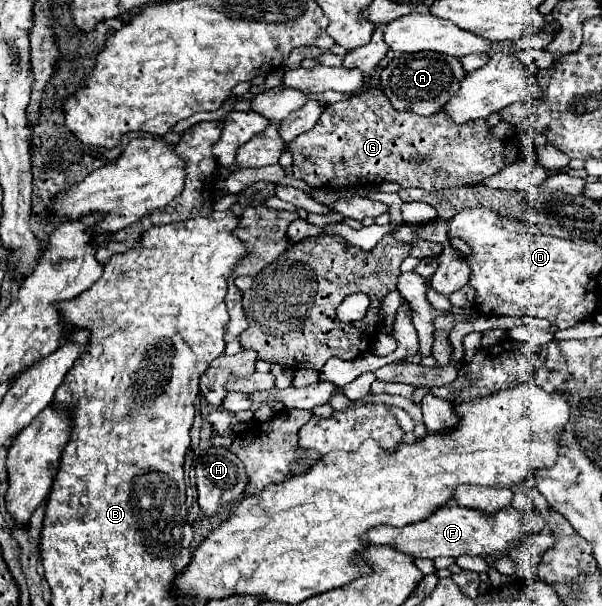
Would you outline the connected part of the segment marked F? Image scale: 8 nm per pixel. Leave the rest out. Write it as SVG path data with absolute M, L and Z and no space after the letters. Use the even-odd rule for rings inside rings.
M531 504L533 514L525 516L517 508L507 506L497 512L483 512L475 508L465 508L465 506L443 506L439 508L433 516L427 520L421 520L411 526L403 528L393 528L393 526L381 526L369 530L365 534L365 540L369 544L389 544L399 548L405 554L411 554L415 558L439 558L439 556L487 556L493 552L501 552L507 546L515 544L517 538L523 538L525 534L539 534L547 530L545 518L537 512L537 508Z

